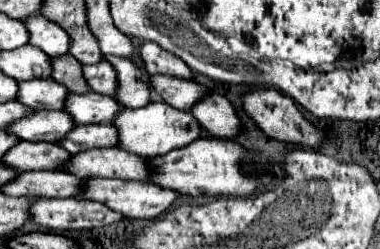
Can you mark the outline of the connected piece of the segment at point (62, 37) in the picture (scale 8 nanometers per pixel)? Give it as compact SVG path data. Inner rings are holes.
M28 16L24 20L26 30L30 32L30 44L40 48L42 52L46 52L50 58L54 56L62 56L68 52L70 46L70 38L66 32L62 32L62 28L50 20L46 20L44 16Z

